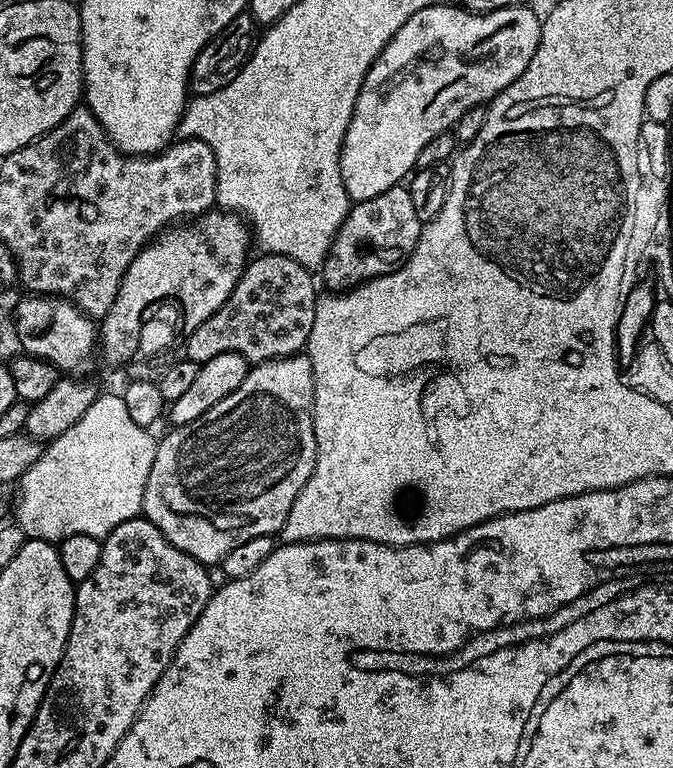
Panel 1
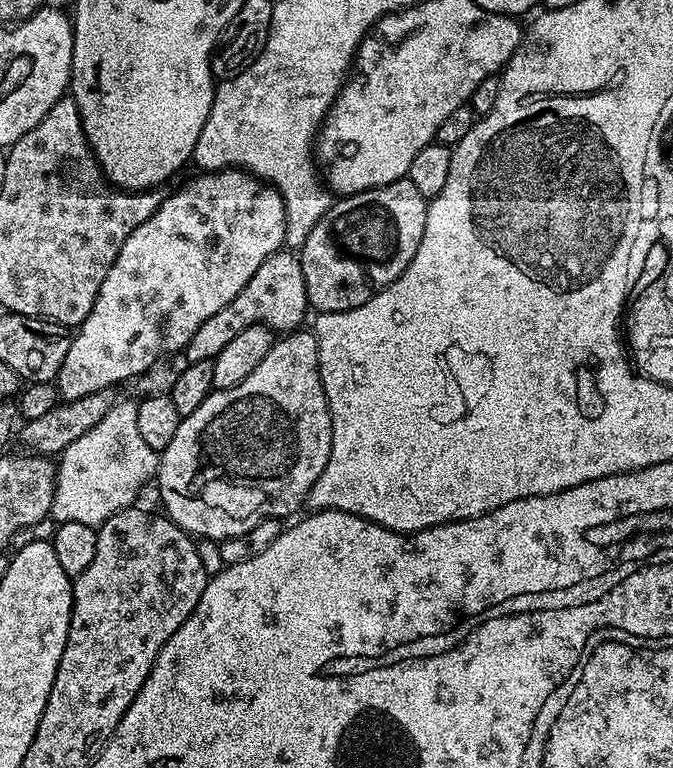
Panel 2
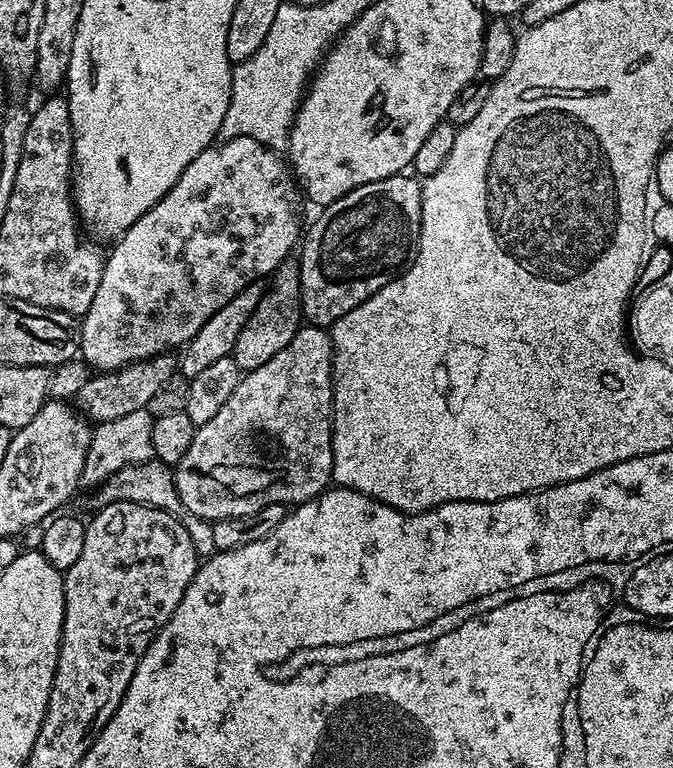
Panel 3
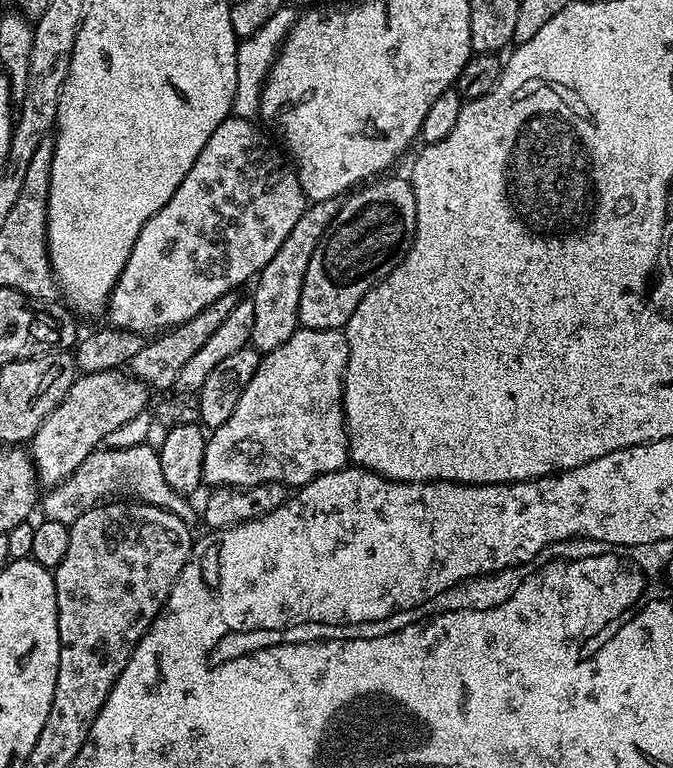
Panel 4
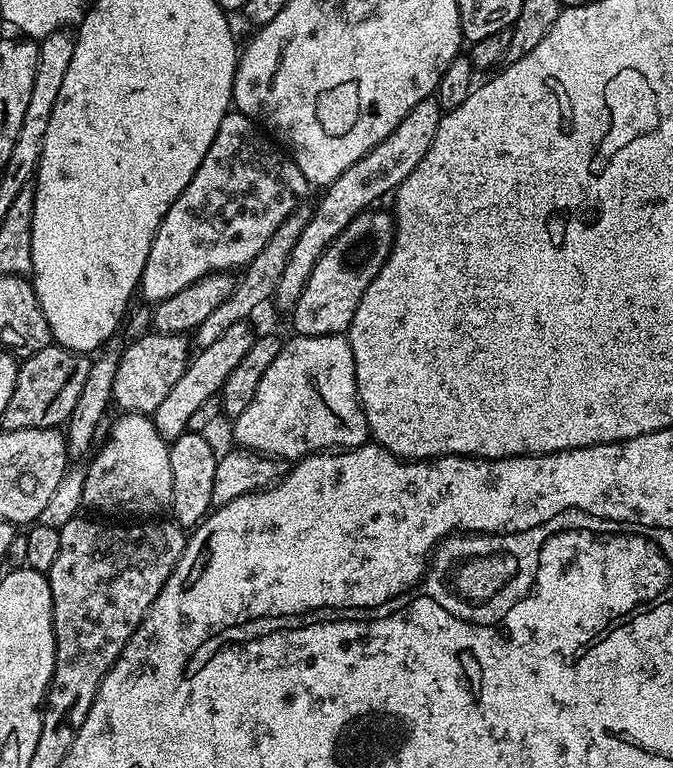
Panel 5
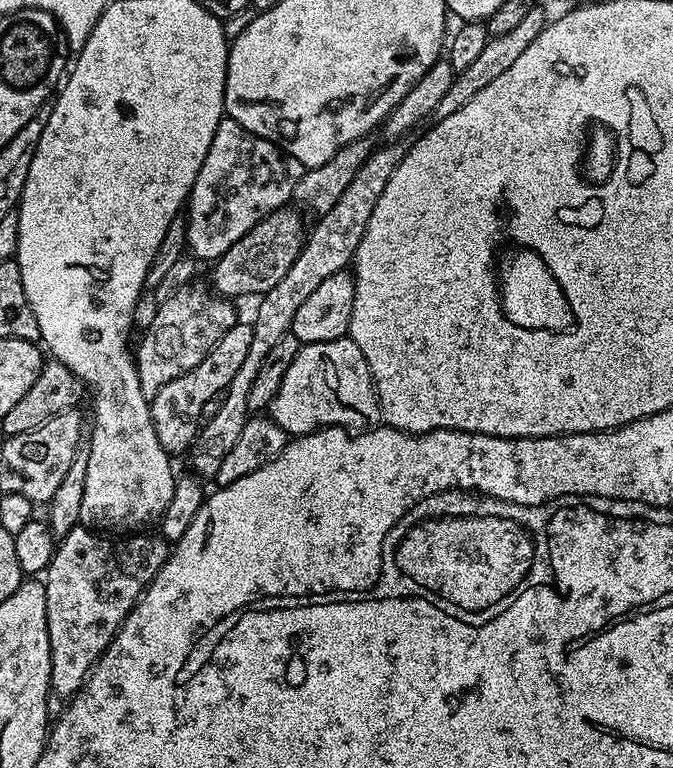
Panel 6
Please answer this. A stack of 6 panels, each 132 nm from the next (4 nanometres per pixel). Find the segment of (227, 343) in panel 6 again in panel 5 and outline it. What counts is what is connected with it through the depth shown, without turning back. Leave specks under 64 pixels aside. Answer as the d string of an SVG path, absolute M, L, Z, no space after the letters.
M245 322L238 326L230 326L218 342L210 346L199 349L199 352L189 361L189 366L183 372L182 378L174 384L174 388L166 396L165 401L156 407L152 413L154 426L162 439L167 442L176 440L181 434L187 431L187 419L194 414L195 410L201 406L202 402L213 399L220 391L221 386L230 378L230 370L242 362L242 357L246 355L246 350L256 341L257 333L252 332L251 323Z

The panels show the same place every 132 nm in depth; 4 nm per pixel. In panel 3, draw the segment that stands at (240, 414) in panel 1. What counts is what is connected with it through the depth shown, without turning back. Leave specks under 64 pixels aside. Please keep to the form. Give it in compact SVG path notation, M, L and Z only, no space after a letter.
M302 326L270 358L270 362L262 362L258 370L245 372L240 377L238 386L234 389L234 394L230 394L222 410L210 418L210 422L199 425L194 434L194 442L190 442L190 450L182 456L178 463L174 465L174 473L178 498L181 499L181 506L185 513L196 515L200 519L215 522L218 520L229 520L230 518L242 518L246 514L254 514L262 510L262 506L271 504L282 504L285 506L295 506L305 504L307 500L313 500L321 492L329 487L332 480L332 337L323 327L320 326Z

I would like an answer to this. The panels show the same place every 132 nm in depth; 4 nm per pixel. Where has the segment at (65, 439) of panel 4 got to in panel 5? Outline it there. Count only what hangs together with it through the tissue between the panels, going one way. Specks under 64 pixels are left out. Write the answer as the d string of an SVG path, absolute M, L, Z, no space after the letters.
M149 331L149 336L140 336L120 354L120 365L114 374L112 400L125 413L152 414L165 401L174 384L182 378L189 366L190 353L183 335L175 332Z

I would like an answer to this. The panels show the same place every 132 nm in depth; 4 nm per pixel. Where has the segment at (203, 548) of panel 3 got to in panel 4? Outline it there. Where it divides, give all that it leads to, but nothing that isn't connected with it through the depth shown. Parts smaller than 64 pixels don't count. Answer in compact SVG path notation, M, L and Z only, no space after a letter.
M147 444L126 448L96 448L86 458L70 478L49 489L41 499L40 508L43 517L54 522L71 526L74 521L118 492L135 494L137 501L156 505L182 518L185 525L193 527L199 523L200 514L183 493L178 493L163 477L161 460L157 449Z

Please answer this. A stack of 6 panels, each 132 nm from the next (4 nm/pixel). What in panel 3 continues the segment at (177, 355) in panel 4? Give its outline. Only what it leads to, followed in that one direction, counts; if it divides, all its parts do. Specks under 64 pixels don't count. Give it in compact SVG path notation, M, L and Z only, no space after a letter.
M172 354L135 360L133 364L115 368L112 372L89 375L86 386L82 386L82 390L78 390L74 397L74 404L89 421L96 424L114 422L114 418L122 418L125 414L134 414L134 410L147 408L150 398L154 398L154 394L158 394L158 390L162 390L162 386L166 386L166 382L170 382L177 372L178 360Z

